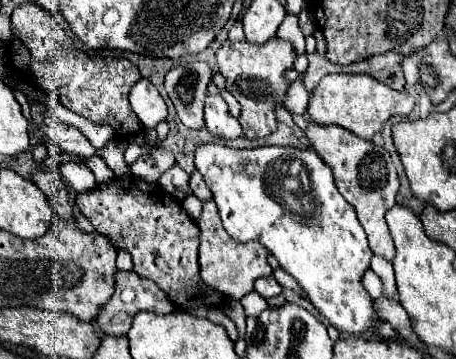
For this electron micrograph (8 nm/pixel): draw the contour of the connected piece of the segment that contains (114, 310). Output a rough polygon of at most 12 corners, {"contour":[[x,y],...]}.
{"contour":[[135,272],[115,274],[97,312],[103,334],[125,336],[135,314],[169,314],[169,296]]}

